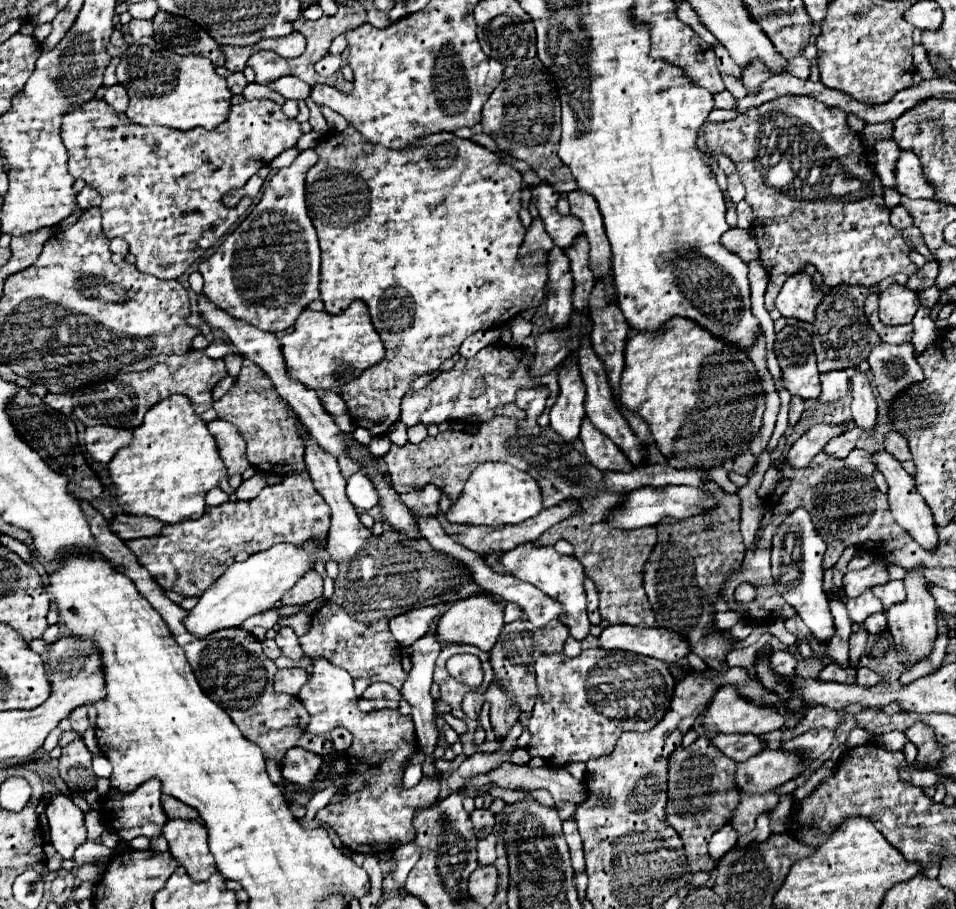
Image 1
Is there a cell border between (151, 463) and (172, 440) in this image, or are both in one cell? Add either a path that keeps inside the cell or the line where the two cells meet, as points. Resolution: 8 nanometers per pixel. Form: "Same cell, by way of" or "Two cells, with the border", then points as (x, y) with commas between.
Same cell, by way of (160, 453)

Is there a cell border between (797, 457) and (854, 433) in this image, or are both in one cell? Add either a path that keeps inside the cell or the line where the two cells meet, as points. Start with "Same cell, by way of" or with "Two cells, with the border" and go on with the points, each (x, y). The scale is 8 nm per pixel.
Two cells, with the border (822, 453), (825, 444), (827, 444), (829, 440), (835, 438), (835, 436), (839, 436), (839, 434), (848, 431), (848, 427), (850, 425)

